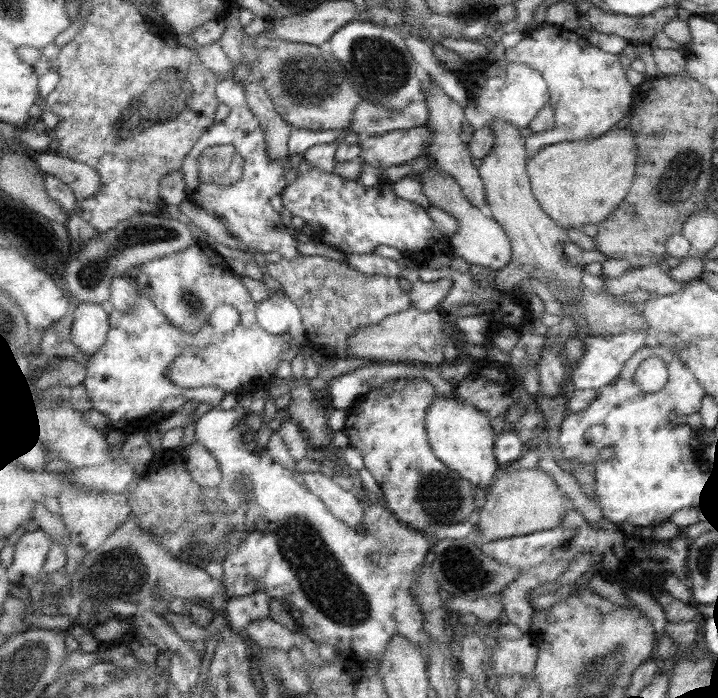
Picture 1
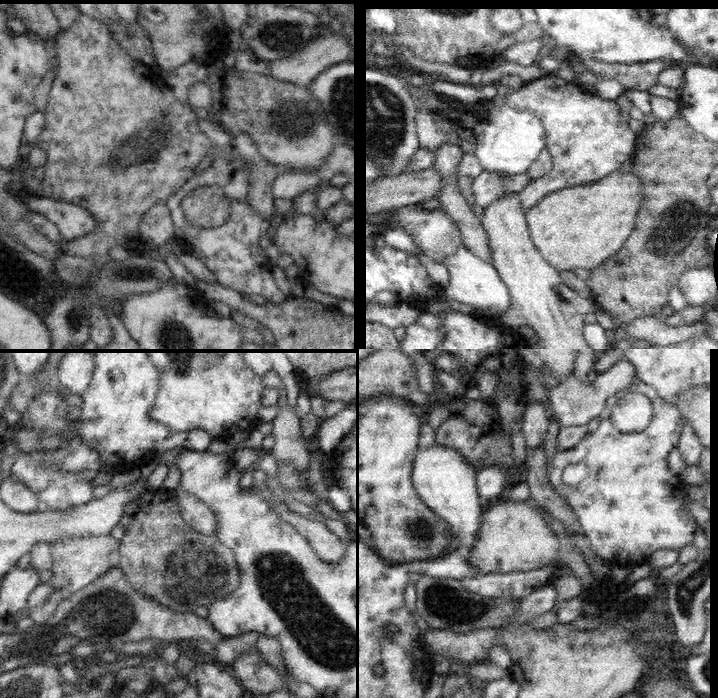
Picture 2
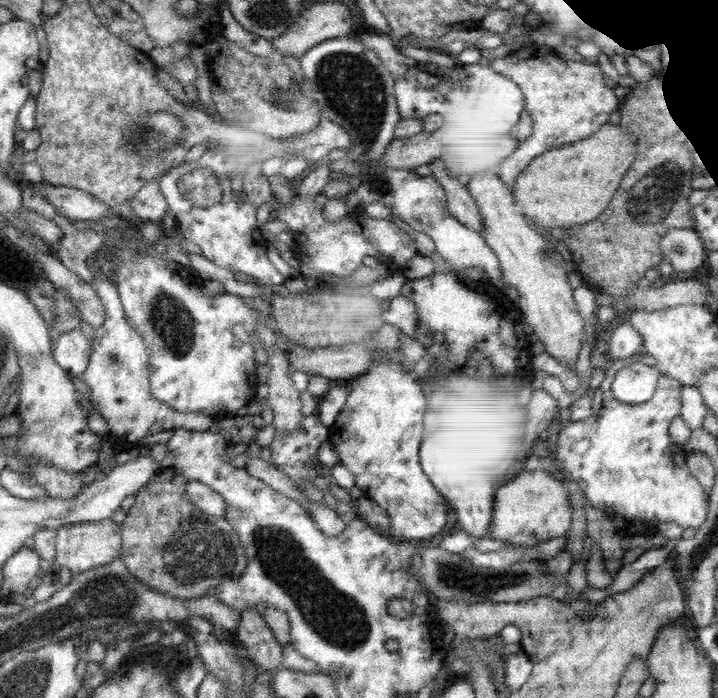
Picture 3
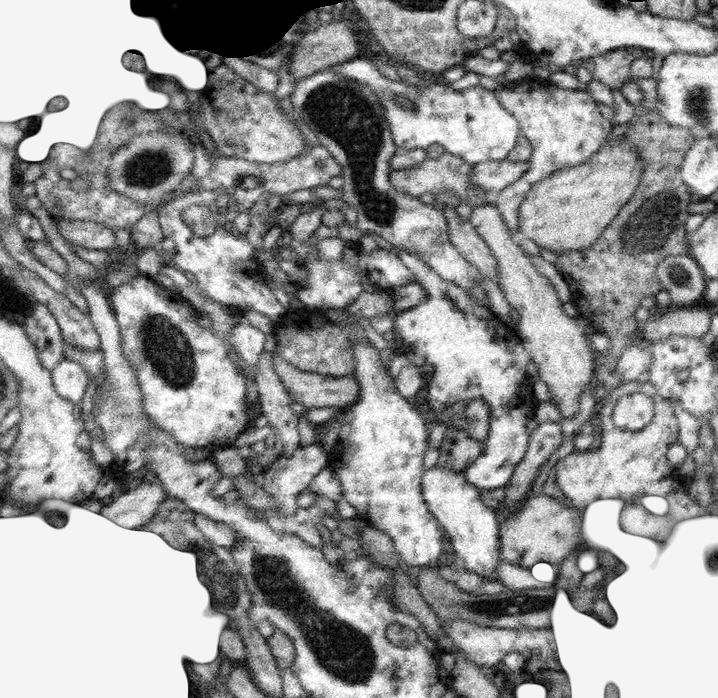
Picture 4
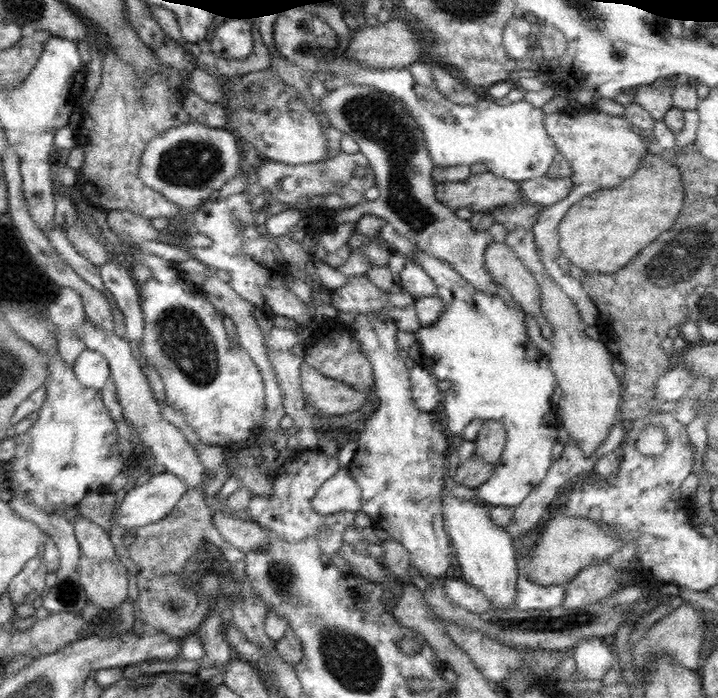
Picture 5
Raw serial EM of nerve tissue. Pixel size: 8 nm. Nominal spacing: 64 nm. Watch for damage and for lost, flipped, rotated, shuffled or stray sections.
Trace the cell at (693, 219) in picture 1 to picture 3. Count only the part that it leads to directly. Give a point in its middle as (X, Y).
(682, 249)

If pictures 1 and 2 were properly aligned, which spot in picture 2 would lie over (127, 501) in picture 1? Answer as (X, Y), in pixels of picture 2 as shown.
(114, 541)

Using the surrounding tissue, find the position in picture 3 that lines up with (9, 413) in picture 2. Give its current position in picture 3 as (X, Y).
(8, 398)

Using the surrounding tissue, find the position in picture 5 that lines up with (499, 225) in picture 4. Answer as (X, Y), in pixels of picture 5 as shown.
(533, 244)

